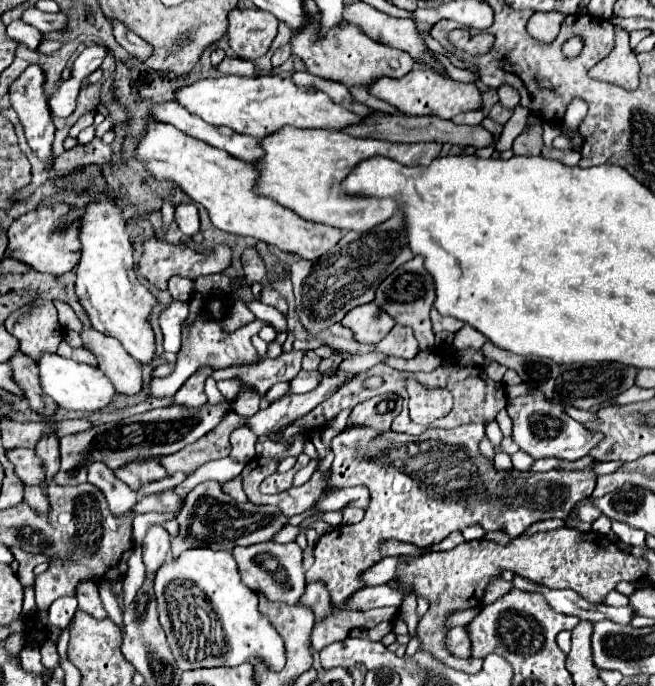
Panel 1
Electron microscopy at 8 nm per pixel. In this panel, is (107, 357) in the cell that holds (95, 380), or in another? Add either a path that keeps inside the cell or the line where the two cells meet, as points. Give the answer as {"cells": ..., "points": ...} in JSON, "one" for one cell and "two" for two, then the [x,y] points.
{"cells":"two","points":[[97,365],[97,367],[115,384],[116,390],[119,393]]}

